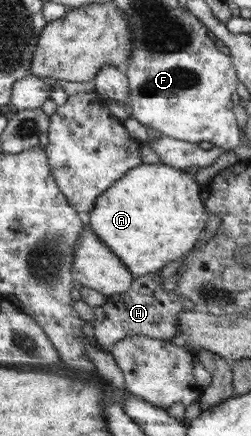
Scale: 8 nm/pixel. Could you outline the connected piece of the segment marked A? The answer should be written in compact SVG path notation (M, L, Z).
M163 162L143 163L130 170L118 180L109 191L97 199L95 208L89 213L92 231L127 265L135 277L160 272L169 262L179 260L191 252L203 236L207 220L211 218L206 209L206 202L201 200L201 190L206 186L199 185L192 173L185 169L173 168Z

